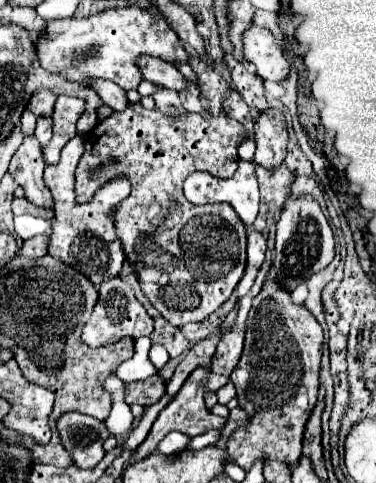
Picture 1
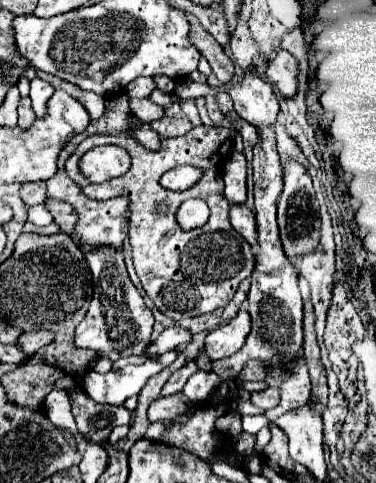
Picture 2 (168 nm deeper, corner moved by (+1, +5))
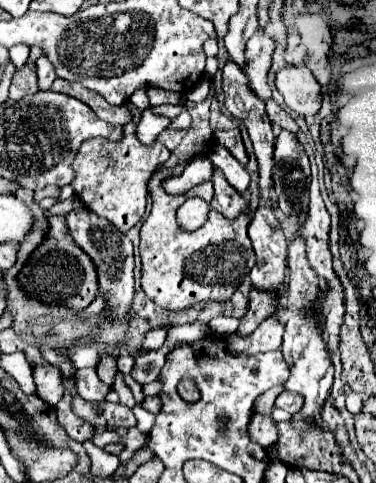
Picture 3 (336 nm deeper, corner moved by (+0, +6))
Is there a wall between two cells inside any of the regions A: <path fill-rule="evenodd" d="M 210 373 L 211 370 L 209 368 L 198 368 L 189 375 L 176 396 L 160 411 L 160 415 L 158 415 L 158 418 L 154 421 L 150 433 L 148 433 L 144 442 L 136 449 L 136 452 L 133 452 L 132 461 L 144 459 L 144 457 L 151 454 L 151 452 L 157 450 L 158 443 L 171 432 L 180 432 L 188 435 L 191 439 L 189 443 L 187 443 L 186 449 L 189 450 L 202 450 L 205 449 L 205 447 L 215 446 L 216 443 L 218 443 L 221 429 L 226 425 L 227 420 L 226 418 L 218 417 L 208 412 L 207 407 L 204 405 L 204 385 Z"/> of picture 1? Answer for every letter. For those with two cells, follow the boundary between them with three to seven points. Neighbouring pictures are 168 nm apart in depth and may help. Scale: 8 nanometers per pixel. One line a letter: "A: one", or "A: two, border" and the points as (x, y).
A: two, border (220, 430), (210, 429), (191, 438)

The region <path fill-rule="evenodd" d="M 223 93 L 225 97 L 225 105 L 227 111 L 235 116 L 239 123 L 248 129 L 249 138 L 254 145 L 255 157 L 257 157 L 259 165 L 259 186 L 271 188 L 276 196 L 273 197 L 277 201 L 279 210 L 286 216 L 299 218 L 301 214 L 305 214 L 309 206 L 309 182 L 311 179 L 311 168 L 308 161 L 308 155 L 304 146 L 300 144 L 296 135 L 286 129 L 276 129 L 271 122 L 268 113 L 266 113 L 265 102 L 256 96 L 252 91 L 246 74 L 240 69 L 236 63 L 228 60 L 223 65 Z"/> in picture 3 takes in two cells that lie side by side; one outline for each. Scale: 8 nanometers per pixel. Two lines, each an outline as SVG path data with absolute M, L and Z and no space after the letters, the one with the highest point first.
M228 60L223 65L223 93L225 97L225 105L227 111L235 116L239 123L246 126L248 129L249 138L254 145L255 157L257 157L259 165L259 186L266 188L272 188L272 168L273 168L273 145L275 142L275 127L271 122L268 113L266 113L265 102L256 96L256 93L252 91L246 74L243 73L243 69L240 69L236 63Z
M276 129L275 142L273 145L273 168L271 191L274 190L276 196L273 197L277 201L279 210L286 216L299 218L301 214L305 214L309 206L309 182L311 179L311 168L308 161L308 155L304 146L300 144L296 135L286 129Z

